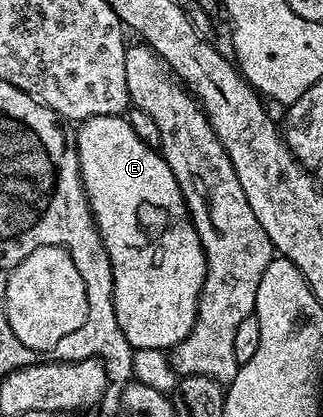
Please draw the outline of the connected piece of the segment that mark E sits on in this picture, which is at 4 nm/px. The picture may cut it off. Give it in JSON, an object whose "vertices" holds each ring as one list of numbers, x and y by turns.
{"vertices":[[123,115,116,116,92,116,79,125,74,136,76,157,80,163,80,181,84,184,84,193,88,195,88,204,92,207,92,216,96,219,96,229,106,246,106,254,112,263,112,294,114,302,114,314,117,315,122,333,132,349,159,348,171,350,177,344,181,344,190,334,190,330,196,321,196,311,200,301,200,291,206,278,206,254,202,250,202,242,196,233,196,227,192,225,192,217,188,214,188,208,184,205,184,195,178,186,178,178,174,178,174,170,164,161,163,155,155,147,140,141,138,134,134,132]]}

